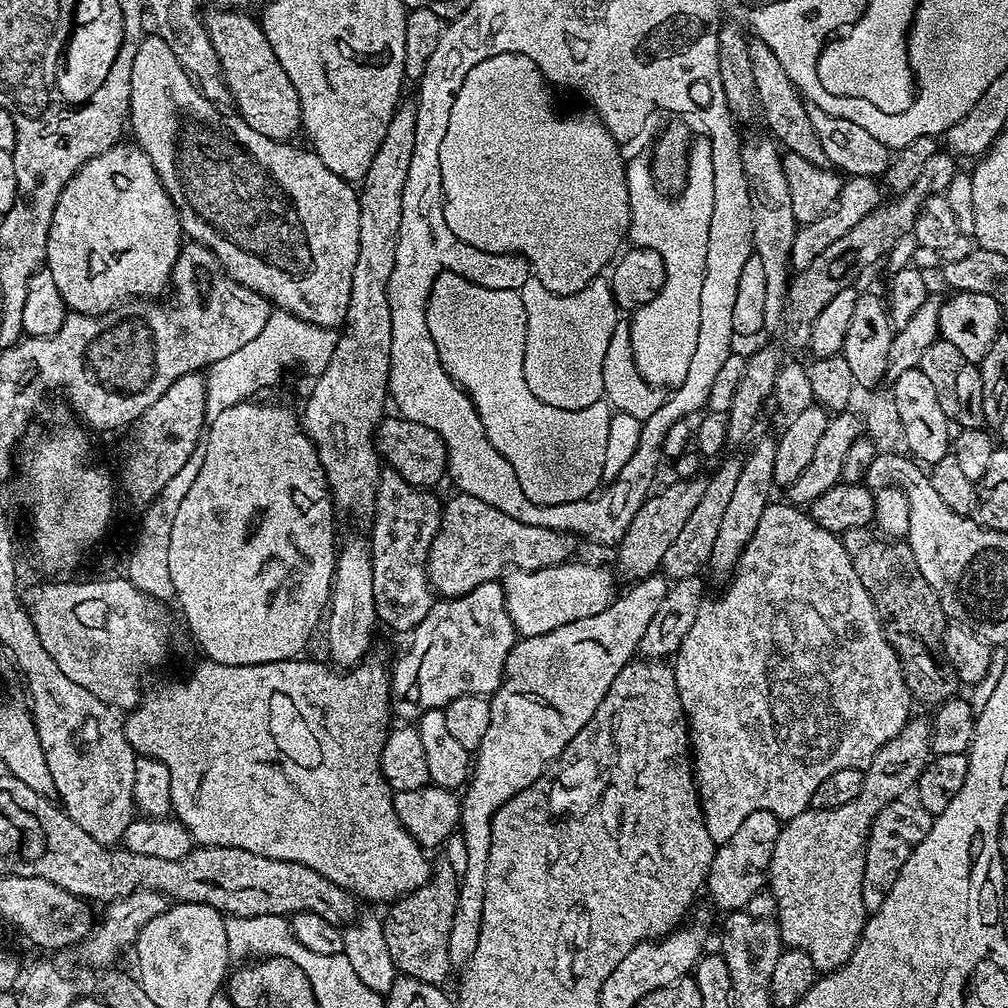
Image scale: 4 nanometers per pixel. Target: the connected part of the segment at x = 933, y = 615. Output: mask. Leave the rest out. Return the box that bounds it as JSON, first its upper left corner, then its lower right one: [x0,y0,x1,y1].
[842,528,958,706]

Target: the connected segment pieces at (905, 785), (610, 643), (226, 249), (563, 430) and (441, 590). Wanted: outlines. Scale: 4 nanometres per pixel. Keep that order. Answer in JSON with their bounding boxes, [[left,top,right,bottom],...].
[[766,718,932,973],[450,574,669,969],[130,34,360,329],[424,278,613,504],[428,494,578,597]]

